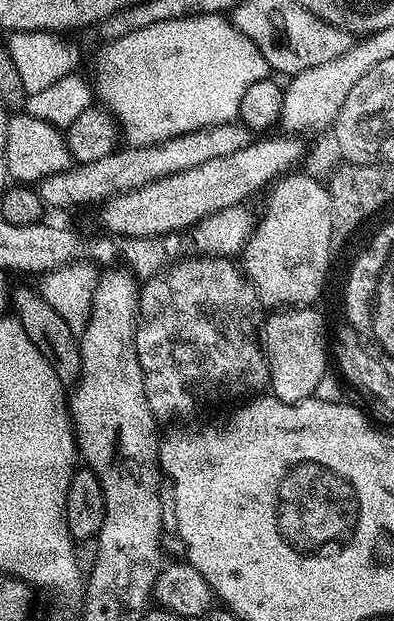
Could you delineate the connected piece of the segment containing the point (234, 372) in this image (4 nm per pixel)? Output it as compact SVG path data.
M201 256L198 262L177 262L173 267L162 269L151 278L144 279L139 290L137 300L137 359L141 365L141 371L145 374L145 391L147 400L151 404L151 412L162 423L169 422L172 418L185 418L197 410L200 402L233 402L236 398L249 400L260 395L269 385L269 365L265 359L263 349L263 307L257 289L252 282L245 277L242 267L237 266L236 261L225 256Z

